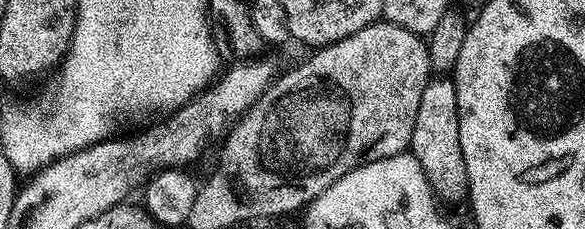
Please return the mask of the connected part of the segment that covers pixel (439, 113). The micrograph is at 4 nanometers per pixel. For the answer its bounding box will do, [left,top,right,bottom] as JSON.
[408,74,468,201]

